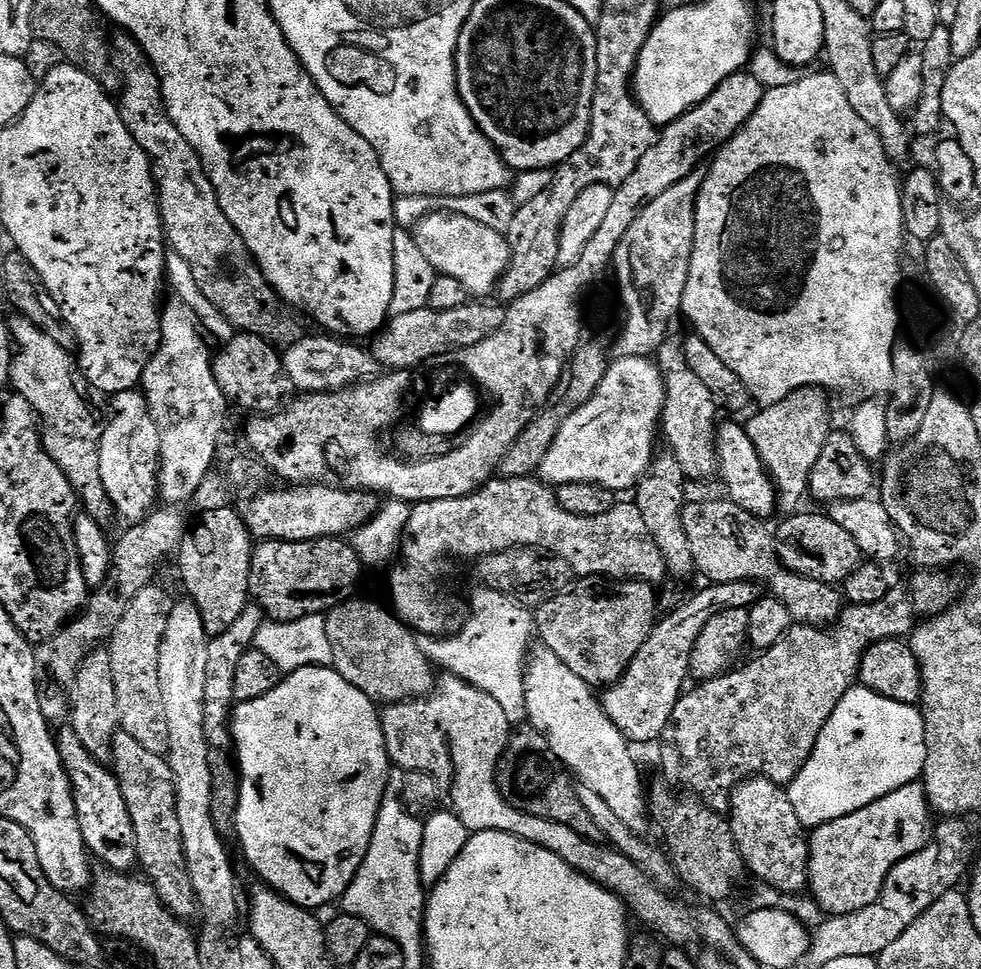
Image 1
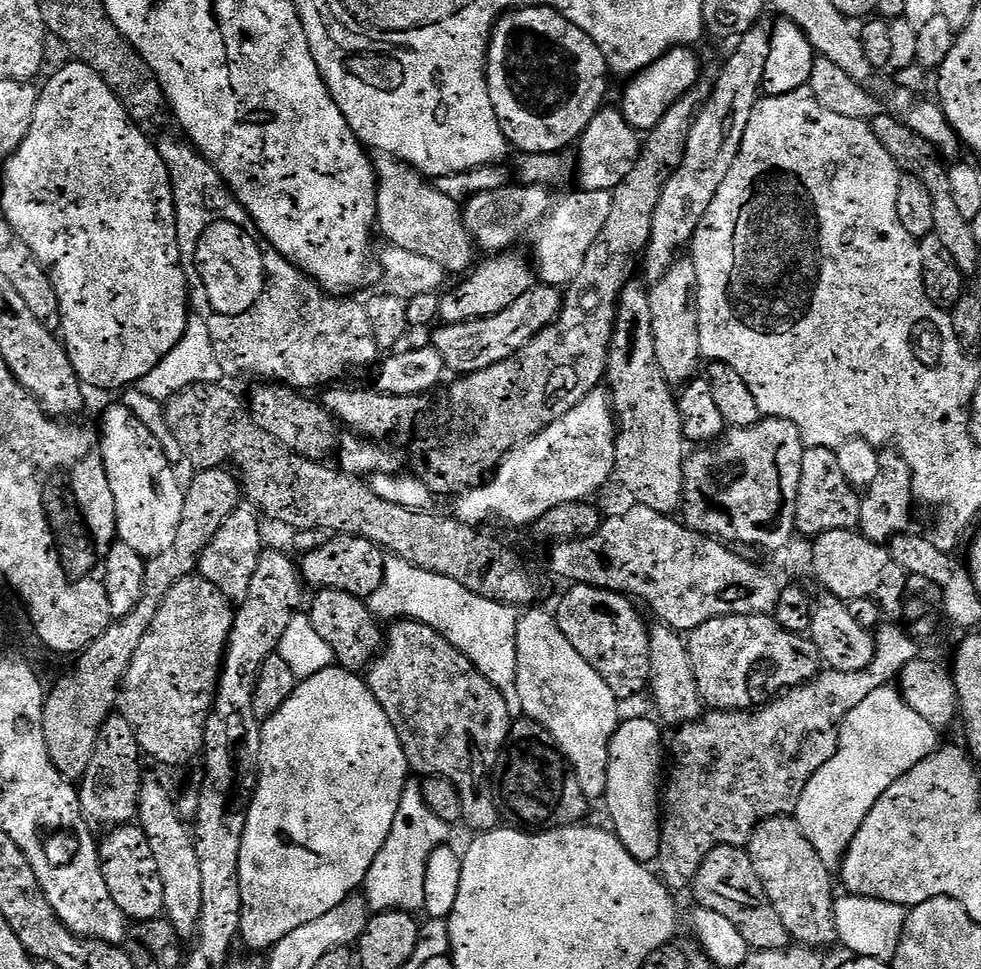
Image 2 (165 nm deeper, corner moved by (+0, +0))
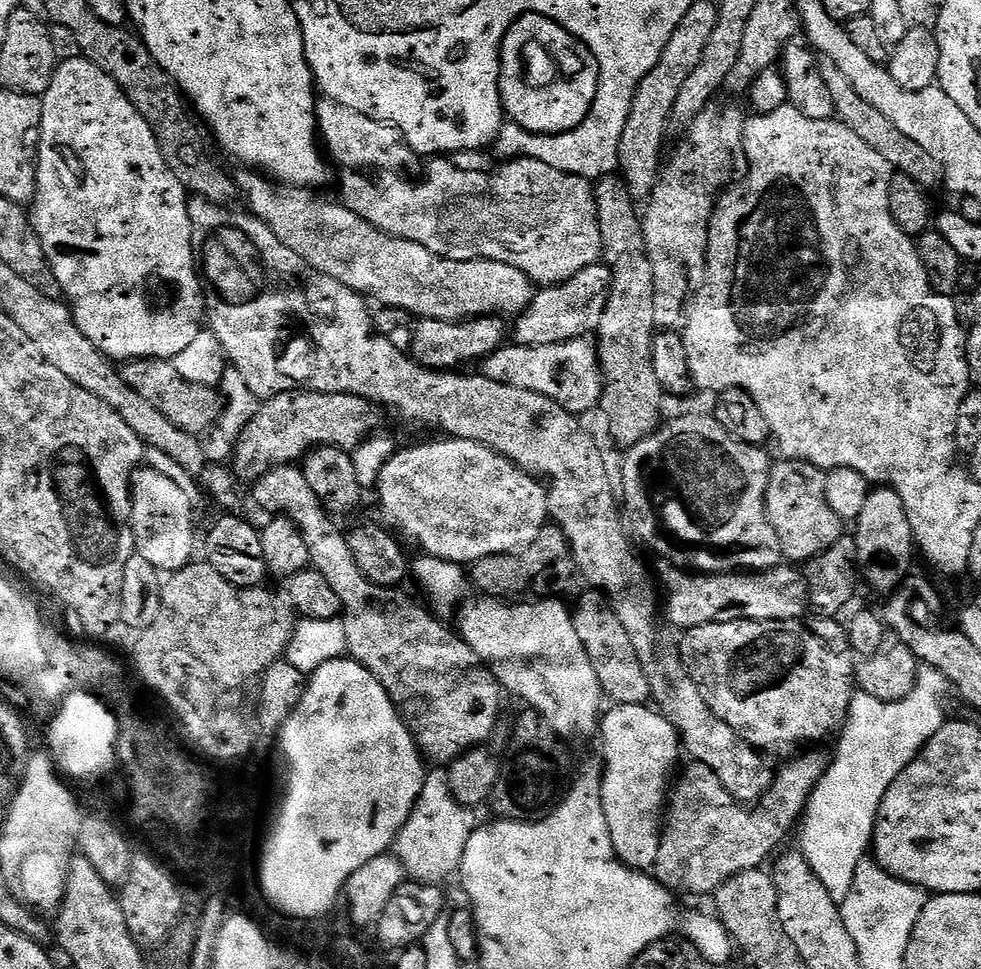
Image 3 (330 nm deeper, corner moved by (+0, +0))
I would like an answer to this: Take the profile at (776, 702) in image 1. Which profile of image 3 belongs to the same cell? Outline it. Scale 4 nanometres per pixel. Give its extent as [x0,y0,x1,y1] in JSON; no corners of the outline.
[654,750,829,897]

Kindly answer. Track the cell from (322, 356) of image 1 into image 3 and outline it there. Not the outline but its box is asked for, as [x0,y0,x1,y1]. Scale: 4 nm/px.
[482,338,604,414]

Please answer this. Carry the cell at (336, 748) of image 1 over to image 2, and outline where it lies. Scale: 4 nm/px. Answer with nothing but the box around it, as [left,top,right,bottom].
[239,666,410,953]

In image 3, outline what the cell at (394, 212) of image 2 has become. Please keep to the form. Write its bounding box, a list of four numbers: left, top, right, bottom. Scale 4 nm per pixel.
[316,98,417,174]

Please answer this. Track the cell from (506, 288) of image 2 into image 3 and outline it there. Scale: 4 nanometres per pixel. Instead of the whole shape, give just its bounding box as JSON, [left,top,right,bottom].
[410,316,505,372]

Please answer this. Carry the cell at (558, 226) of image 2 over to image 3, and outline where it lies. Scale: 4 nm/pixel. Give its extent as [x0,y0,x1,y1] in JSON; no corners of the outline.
[340,158,602,286]

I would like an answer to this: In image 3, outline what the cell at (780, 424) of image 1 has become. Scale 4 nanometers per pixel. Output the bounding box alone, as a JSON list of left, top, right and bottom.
[618,414,780,574]

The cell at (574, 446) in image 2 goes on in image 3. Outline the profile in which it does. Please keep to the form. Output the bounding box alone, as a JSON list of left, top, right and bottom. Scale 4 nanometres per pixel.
[374,438,549,566]

